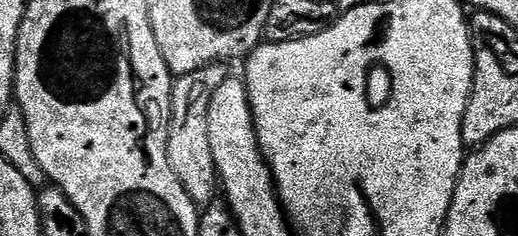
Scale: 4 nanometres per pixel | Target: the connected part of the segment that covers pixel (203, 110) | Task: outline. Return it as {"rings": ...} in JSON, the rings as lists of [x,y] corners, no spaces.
{"rings":[[[224,64],[203,66],[189,74],[179,75],[172,84],[172,107],[170,108],[170,124],[168,125],[168,143],[166,156],[170,160],[170,168],[174,176],[178,176],[178,184],[186,188],[186,196],[198,208],[203,208],[213,201],[218,194],[218,175],[214,156],[210,152],[210,100],[214,92],[230,77],[229,67]]]}

